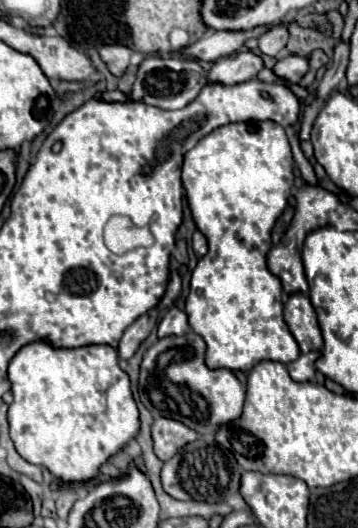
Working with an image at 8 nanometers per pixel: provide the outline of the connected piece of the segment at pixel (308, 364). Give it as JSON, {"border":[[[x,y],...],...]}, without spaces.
{"border":[[[309,351],[305,355],[299,355],[299,359],[287,363],[289,375],[293,381],[313,381],[315,377],[315,361],[321,353],[319,351]]]}

